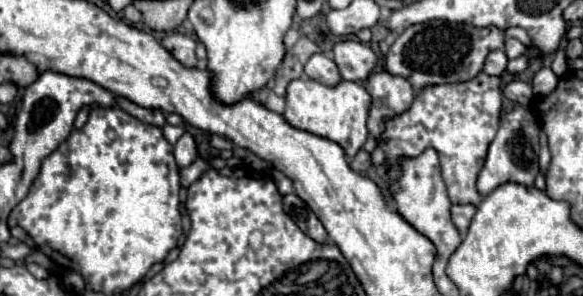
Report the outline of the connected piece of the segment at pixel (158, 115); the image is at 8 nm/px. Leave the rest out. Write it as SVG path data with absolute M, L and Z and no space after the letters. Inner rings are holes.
M114 97L114 99L116 99L116 103L118 103L118 107L120 107L120 109L128 111L128 113L130 113L130 115L134 115L136 119L140 119L142 123L156 125L156 127L162 127L162 125L166 123L166 119L164 119L162 111L156 111L156 109L144 109L144 107L140 107L140 105L136 105L136 103L128 101L126 97Z

